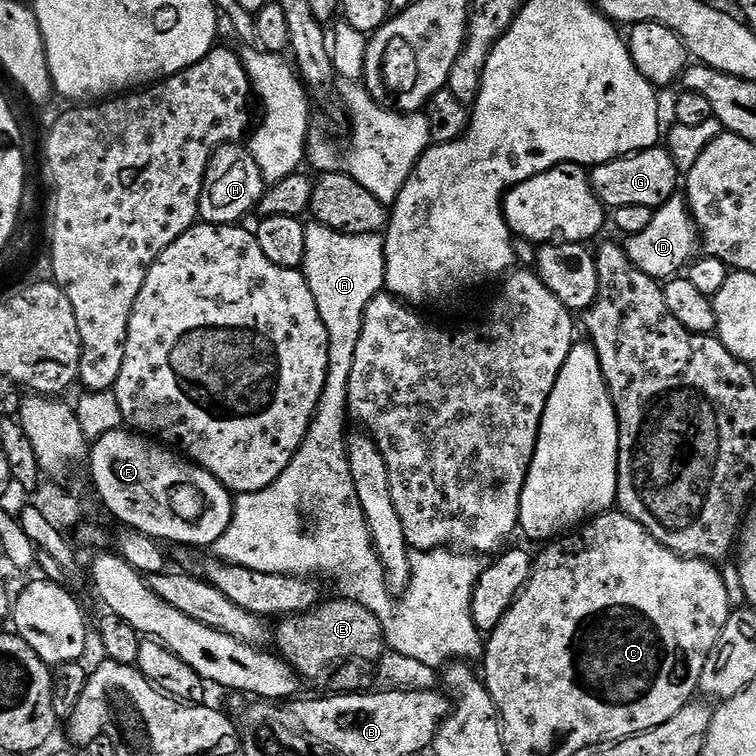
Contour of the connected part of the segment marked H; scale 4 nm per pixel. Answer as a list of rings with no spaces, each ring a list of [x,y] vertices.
[[[243,143],[224,144],[213,152],[204,175],[204,195],[200,198],[199,219],[206,224],[235,224],[244,222],[251,212],[255,213],[264,197],[266,182],[258,162]]]

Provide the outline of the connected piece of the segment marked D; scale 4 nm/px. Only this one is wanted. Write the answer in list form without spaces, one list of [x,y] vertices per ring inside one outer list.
[[[677,194],[668,199],[661,208],[655,209],[650,218],[650,226],[627,237],[626,247],[630,262],[634,262],[634,266],[638,266],[638,270],[642,270],[642,274],[650,278],[667,282],[683,273],[698,252],[696,223],[692,221],[687,199]]]

